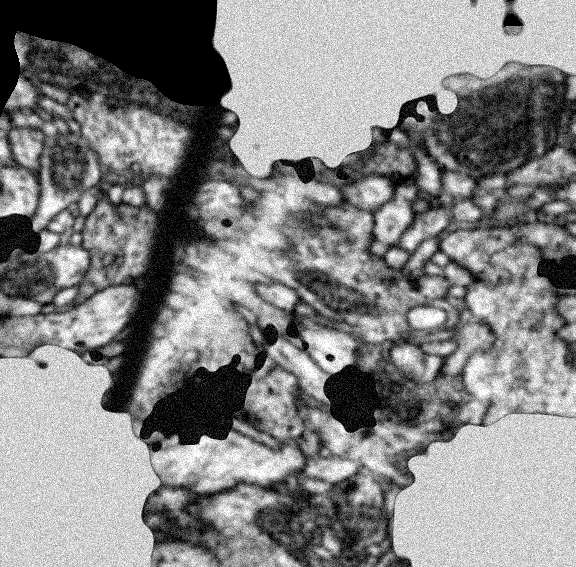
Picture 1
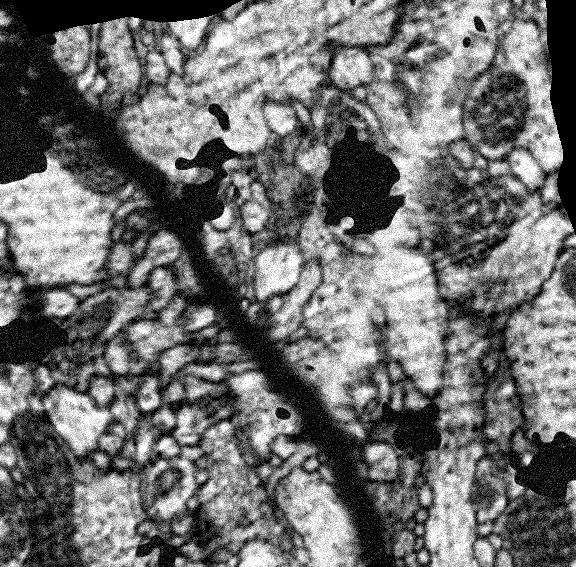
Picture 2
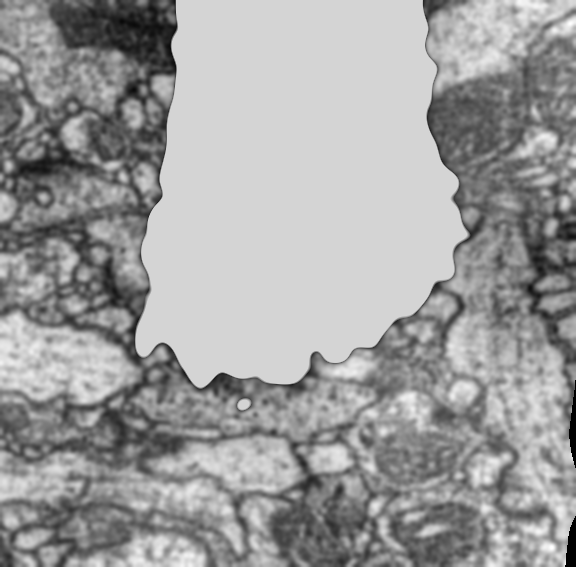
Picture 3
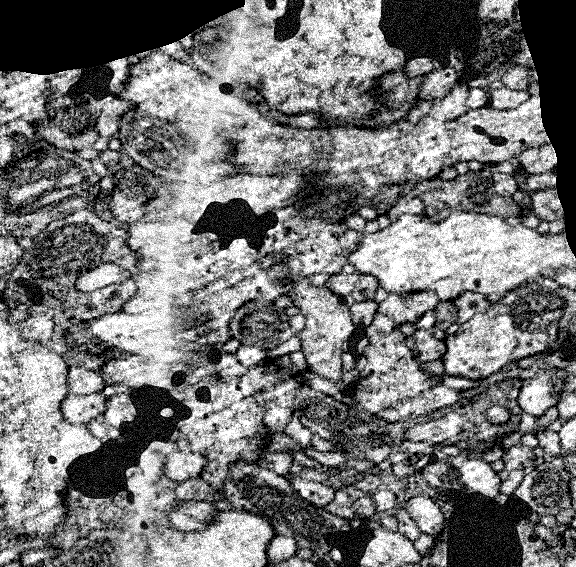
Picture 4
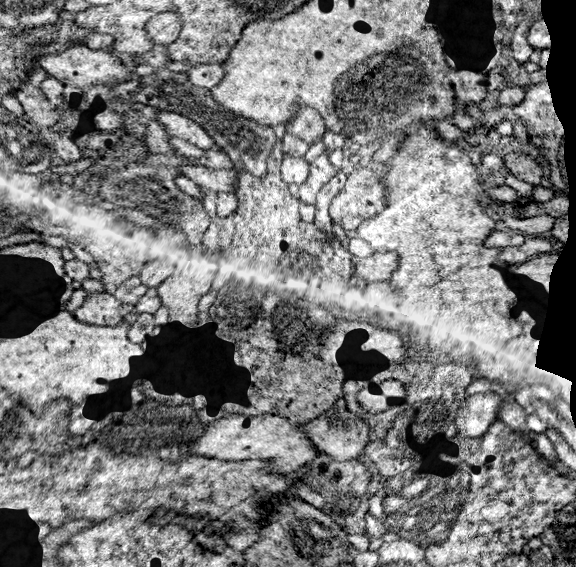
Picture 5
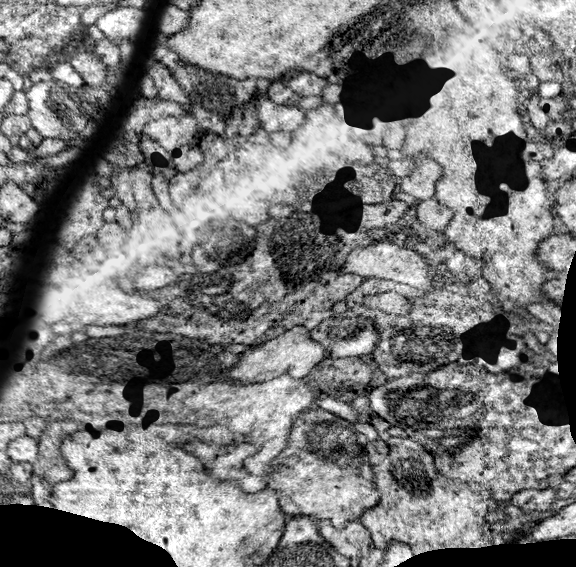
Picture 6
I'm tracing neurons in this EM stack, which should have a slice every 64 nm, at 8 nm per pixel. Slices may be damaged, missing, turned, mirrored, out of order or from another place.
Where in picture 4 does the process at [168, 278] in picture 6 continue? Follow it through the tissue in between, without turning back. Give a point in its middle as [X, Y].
[342, 283]

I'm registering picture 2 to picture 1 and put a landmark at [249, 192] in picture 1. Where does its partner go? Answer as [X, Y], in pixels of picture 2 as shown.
[141, 312]

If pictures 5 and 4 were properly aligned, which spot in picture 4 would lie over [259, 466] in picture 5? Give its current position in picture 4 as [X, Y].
[213, 176]

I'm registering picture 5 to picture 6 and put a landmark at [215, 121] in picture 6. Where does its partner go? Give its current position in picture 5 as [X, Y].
[248, 170]

